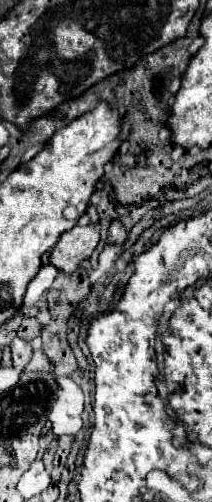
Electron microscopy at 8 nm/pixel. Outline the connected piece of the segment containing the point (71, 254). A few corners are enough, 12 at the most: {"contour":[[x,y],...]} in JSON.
{"contour":[[76,225],[60,235],[50,263],[74,273],[92,255],[96,225]]}

